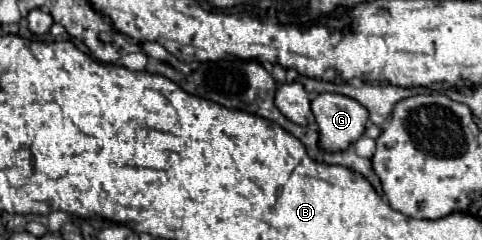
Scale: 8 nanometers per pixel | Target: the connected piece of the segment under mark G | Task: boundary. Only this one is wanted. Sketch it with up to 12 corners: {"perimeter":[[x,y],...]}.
{"perimeter":[[347,96],[311,102],[319,144],[343,150],[363,136],[369,112]]}

